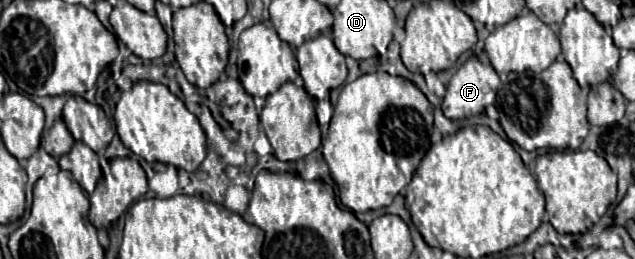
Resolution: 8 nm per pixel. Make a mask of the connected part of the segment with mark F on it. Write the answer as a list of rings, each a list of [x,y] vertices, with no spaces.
[[[477,57],[466,60],[448,82],[448,92],[442,100],[442,112],[450,120],[462,120],[484,112],[486,107],[495,103],[497,93],[492,88],[500,88],[500,78],[489,63],[480,62]]]

